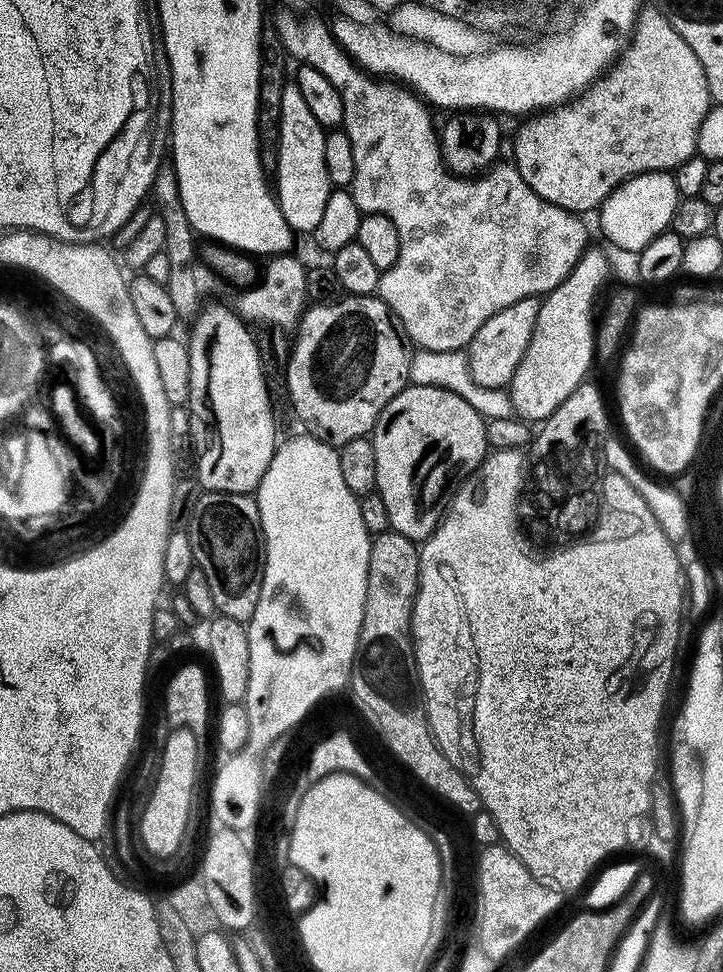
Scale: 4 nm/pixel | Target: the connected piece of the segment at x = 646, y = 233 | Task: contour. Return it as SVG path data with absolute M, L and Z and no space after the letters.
M671 171L643 172L624 180L605 198L598 209L600 228L604 236L616 248L624 252L638 254L658 234L669 231L676 207L681 202L681 195L676 188L676 177Z

